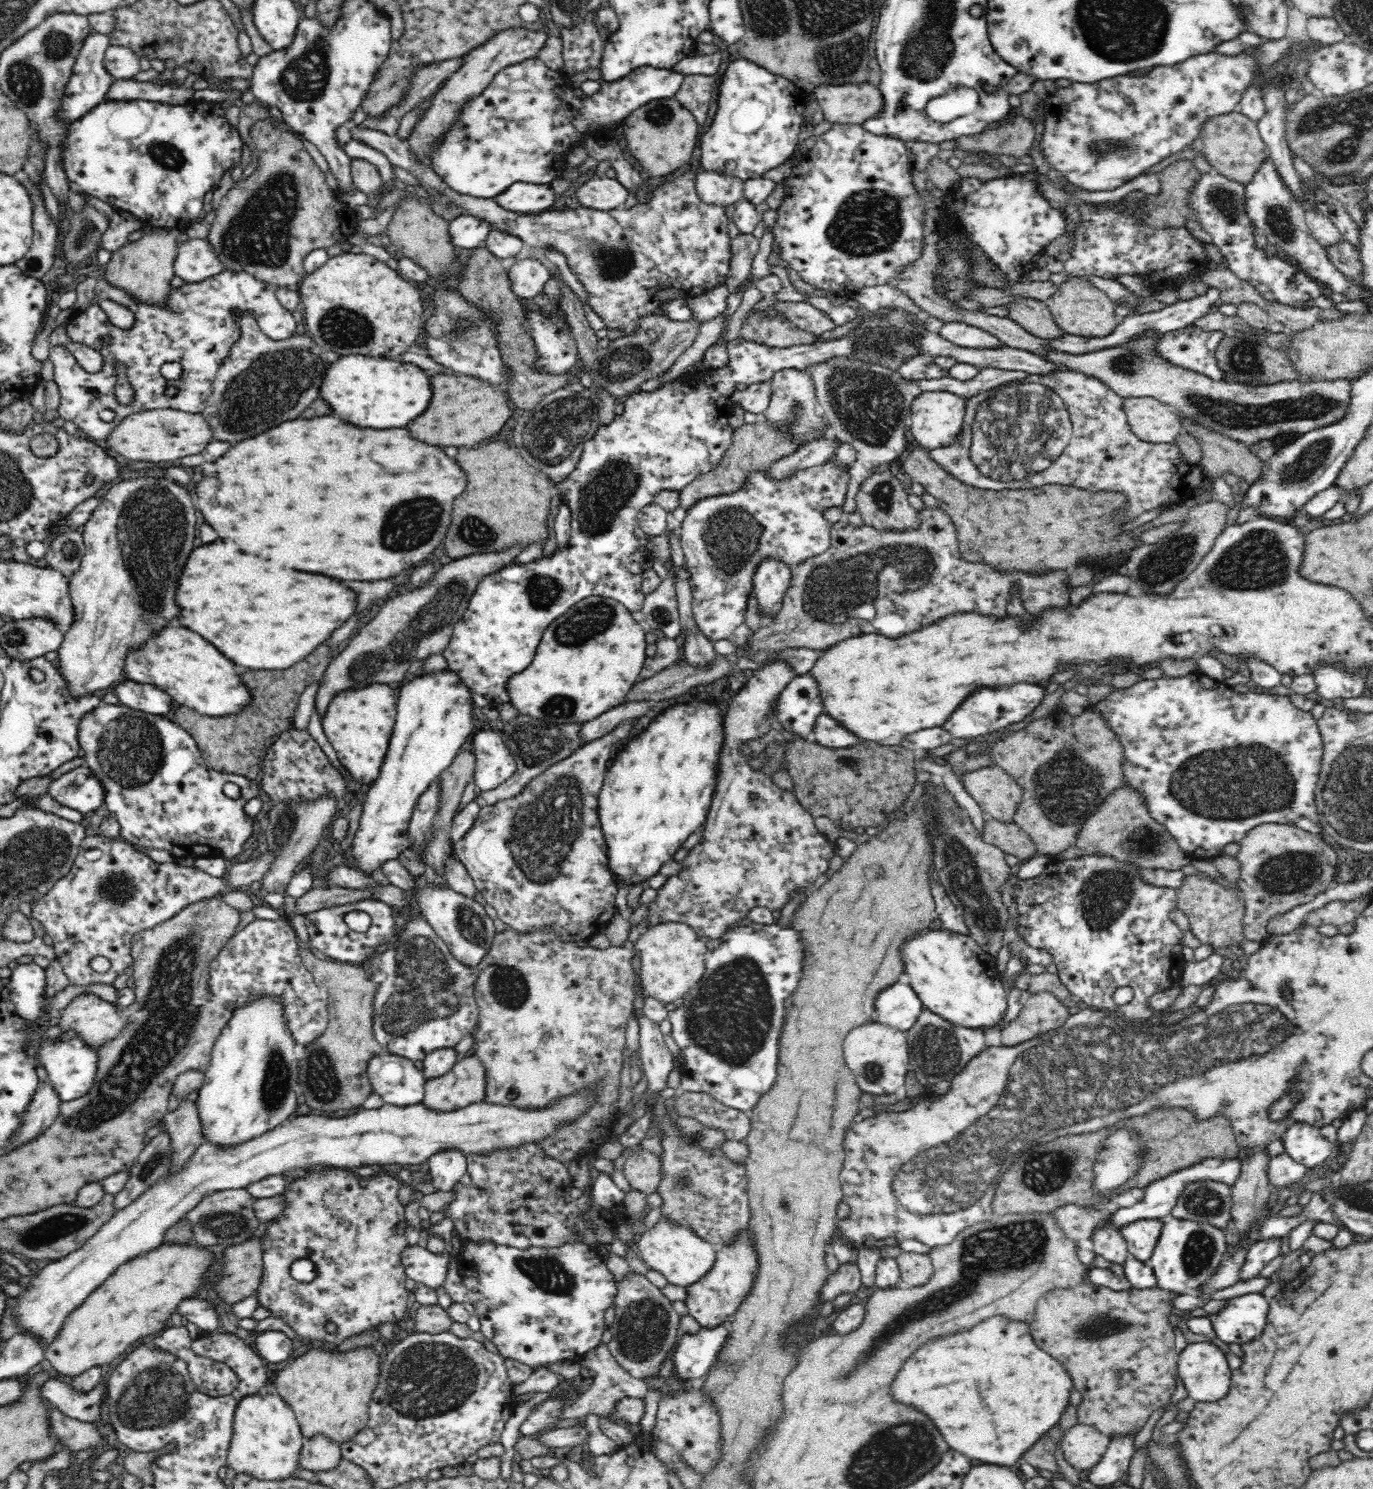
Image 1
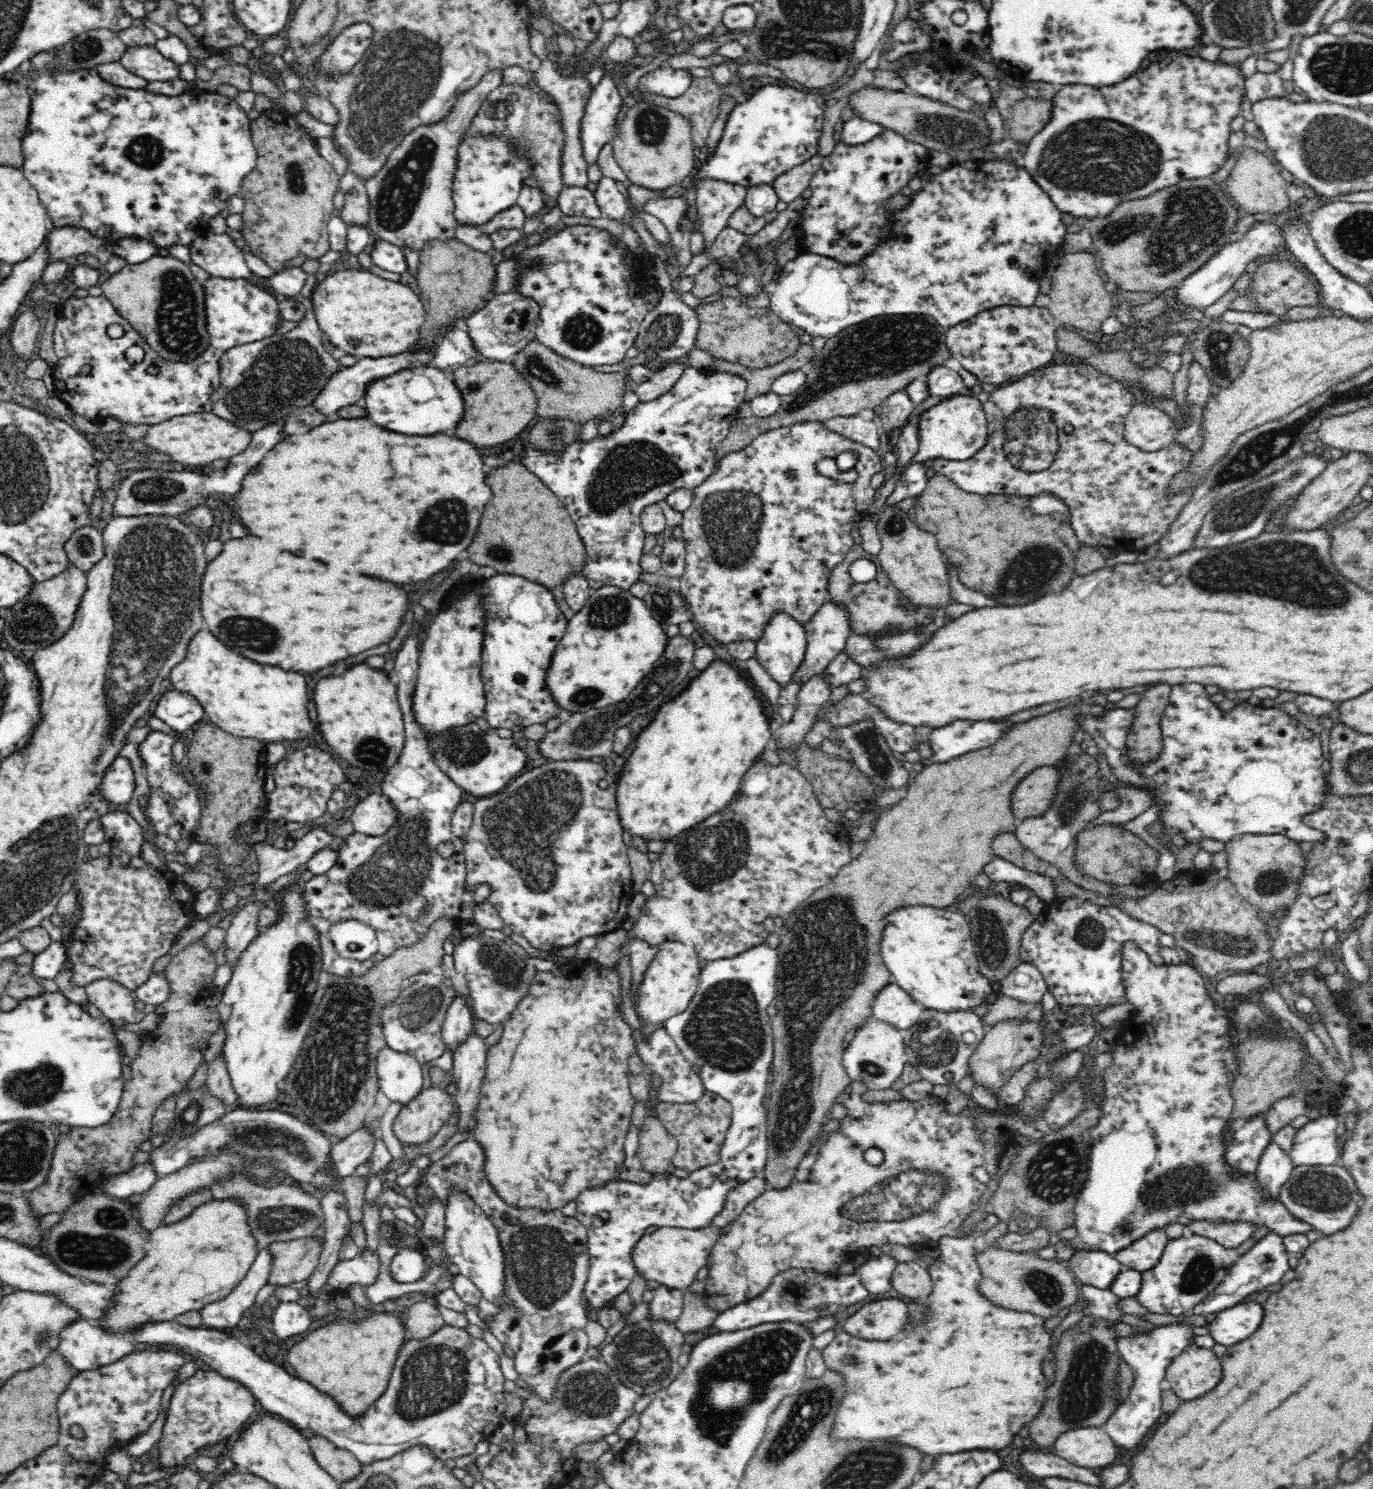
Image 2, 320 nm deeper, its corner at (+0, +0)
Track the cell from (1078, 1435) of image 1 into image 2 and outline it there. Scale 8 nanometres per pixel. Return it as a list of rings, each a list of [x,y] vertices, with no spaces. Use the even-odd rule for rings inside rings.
[[[1087,1427],[1063,1433],[1050,1450],[1074,1466],[1095,1469],[1111,1465],[1116,1460],[1117,1447],[1106,1429]]]

